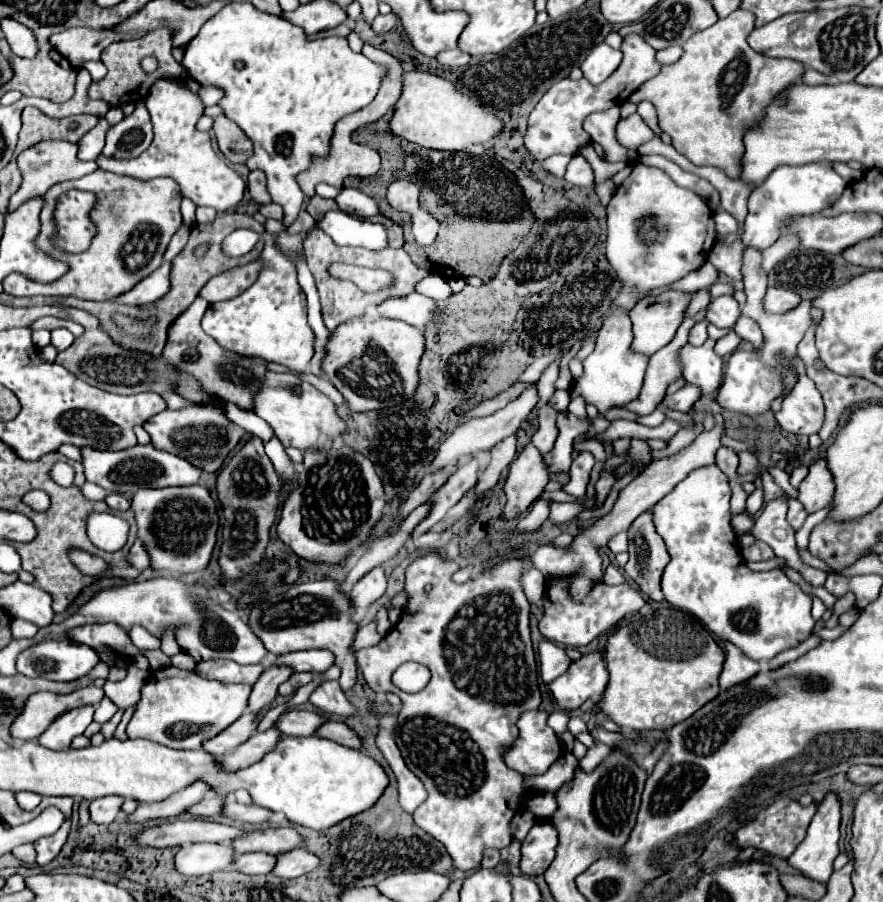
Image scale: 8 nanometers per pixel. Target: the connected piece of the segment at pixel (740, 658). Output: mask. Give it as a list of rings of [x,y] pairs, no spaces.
[[[724,643],[724,651],[726,651],[726,661],[724,661],[724,671],[720,675],[722,691],[728,691],[738,683],[746,683],[754,675],[758,675],[758,663],[750,661],[738,647],[734,647],[732,643]]]

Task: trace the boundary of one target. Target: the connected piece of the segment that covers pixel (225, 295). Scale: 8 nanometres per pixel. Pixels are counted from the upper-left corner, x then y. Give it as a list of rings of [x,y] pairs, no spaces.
[[[258,259],[254,263],[224,271],[224,273],[212,277],[200,295],[208,303],[232,299],[246,291],[258,279],[258,271],[262,271],[262,265],[264,265],[262,259]]]

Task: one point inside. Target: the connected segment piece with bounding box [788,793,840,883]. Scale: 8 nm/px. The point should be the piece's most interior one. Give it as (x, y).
(815, 855)

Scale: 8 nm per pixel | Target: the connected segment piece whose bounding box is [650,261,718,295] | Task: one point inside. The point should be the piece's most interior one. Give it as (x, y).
(706, 275)

